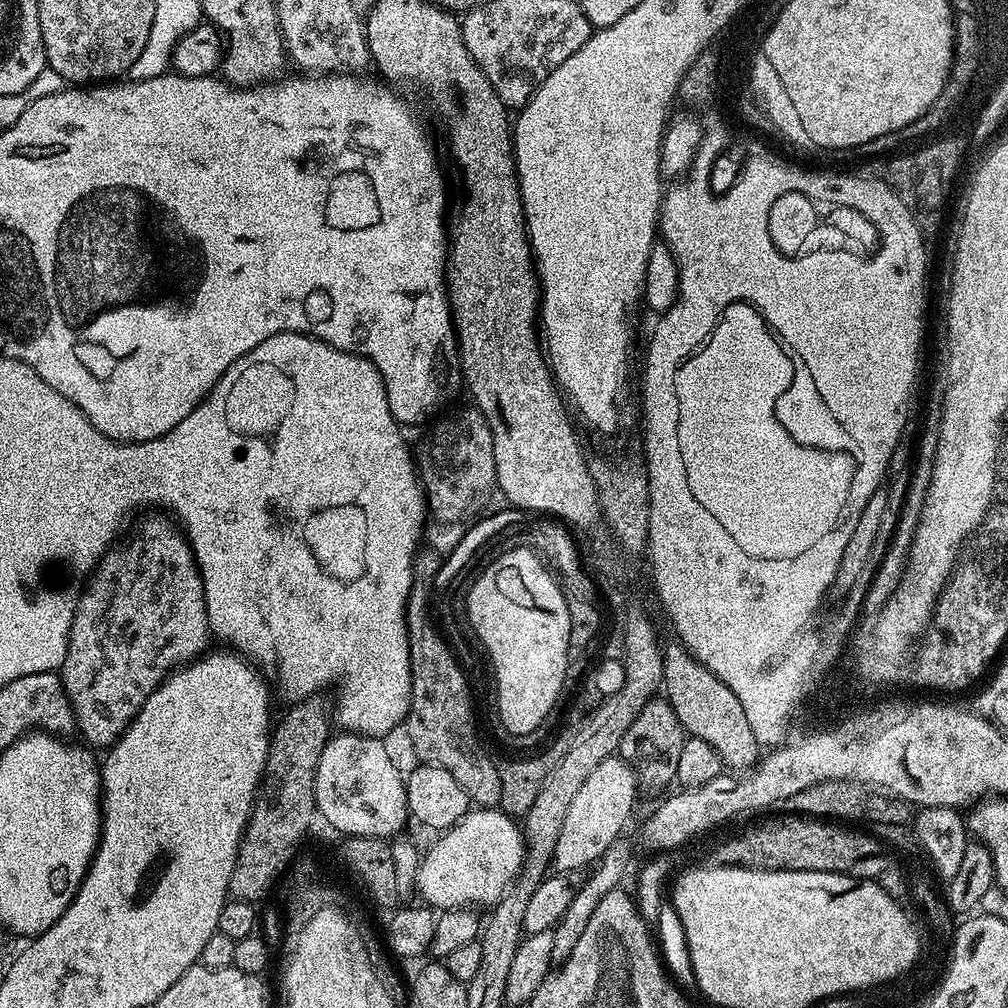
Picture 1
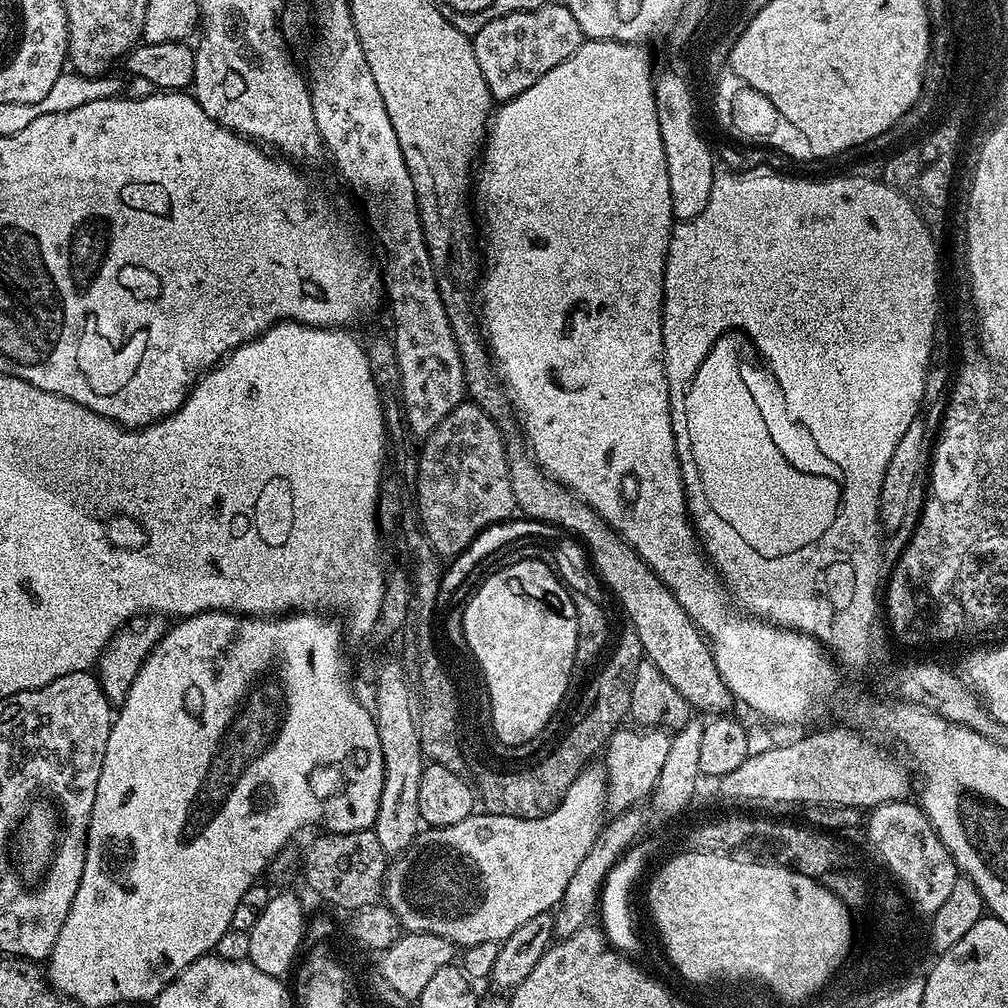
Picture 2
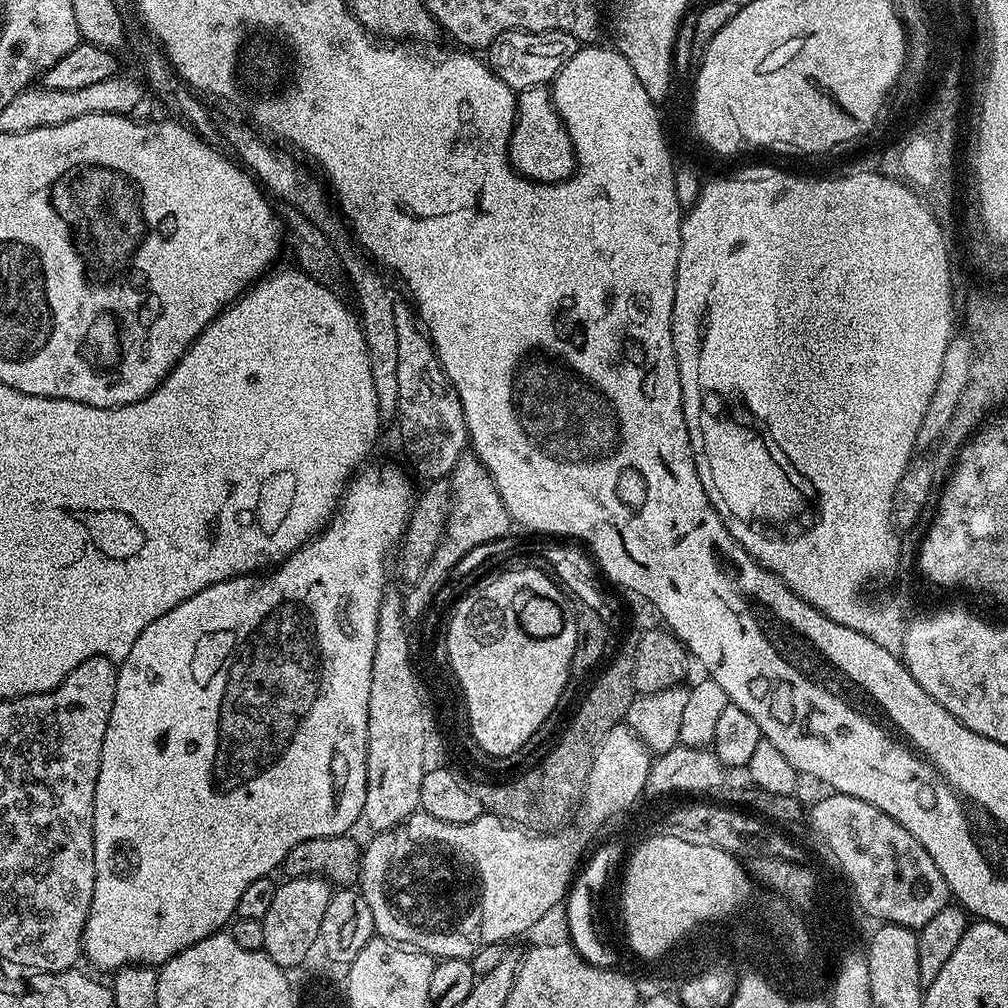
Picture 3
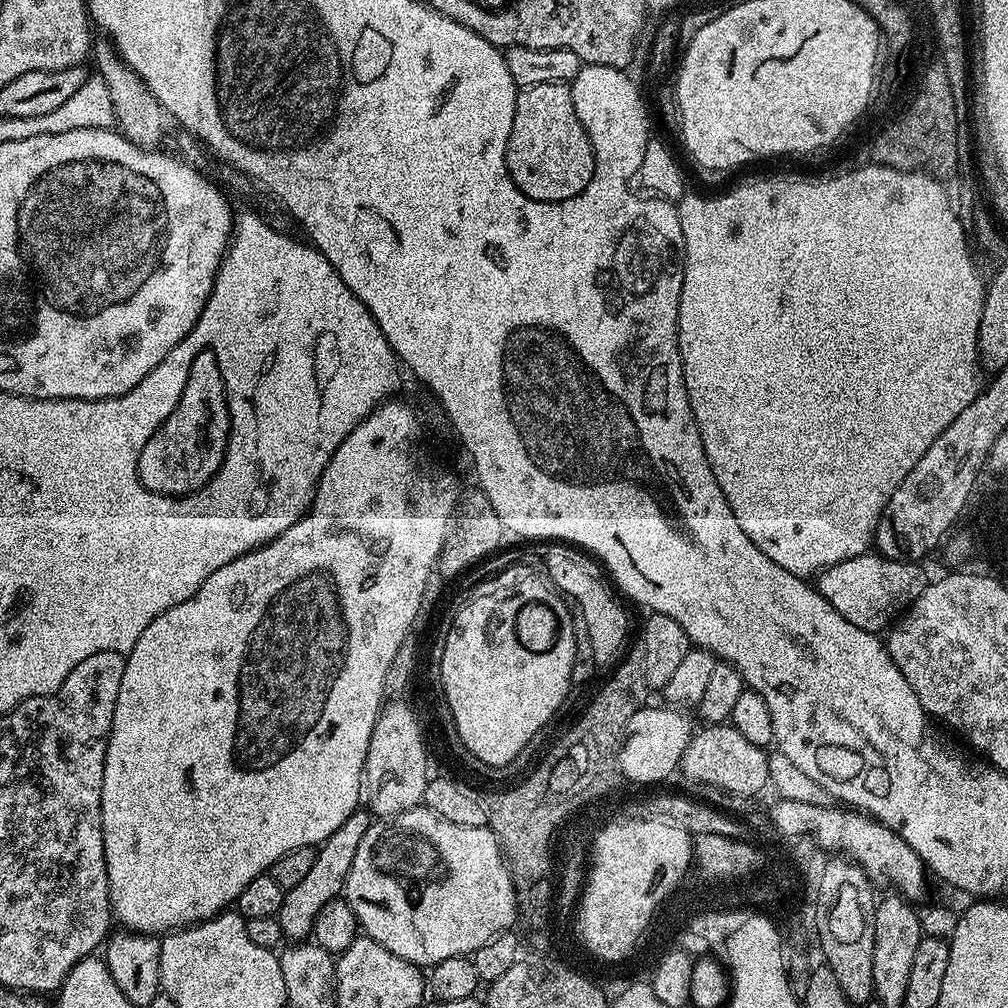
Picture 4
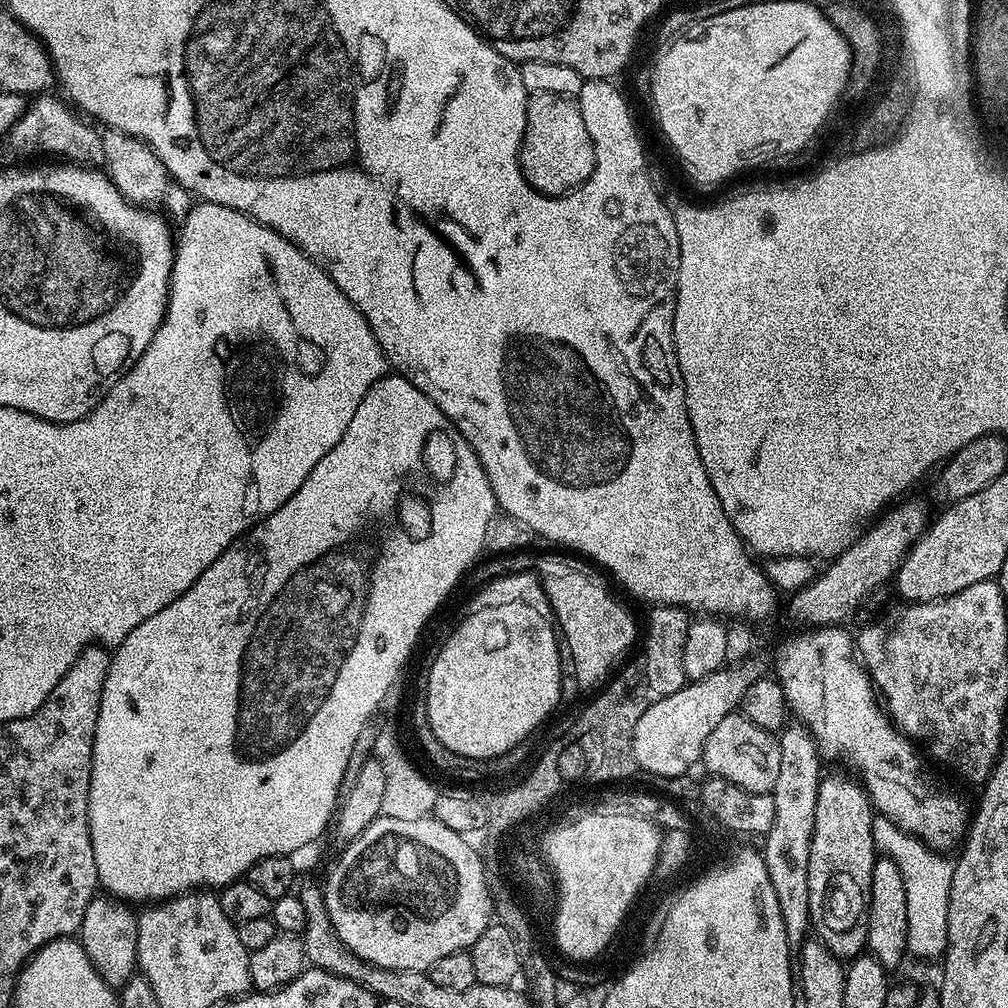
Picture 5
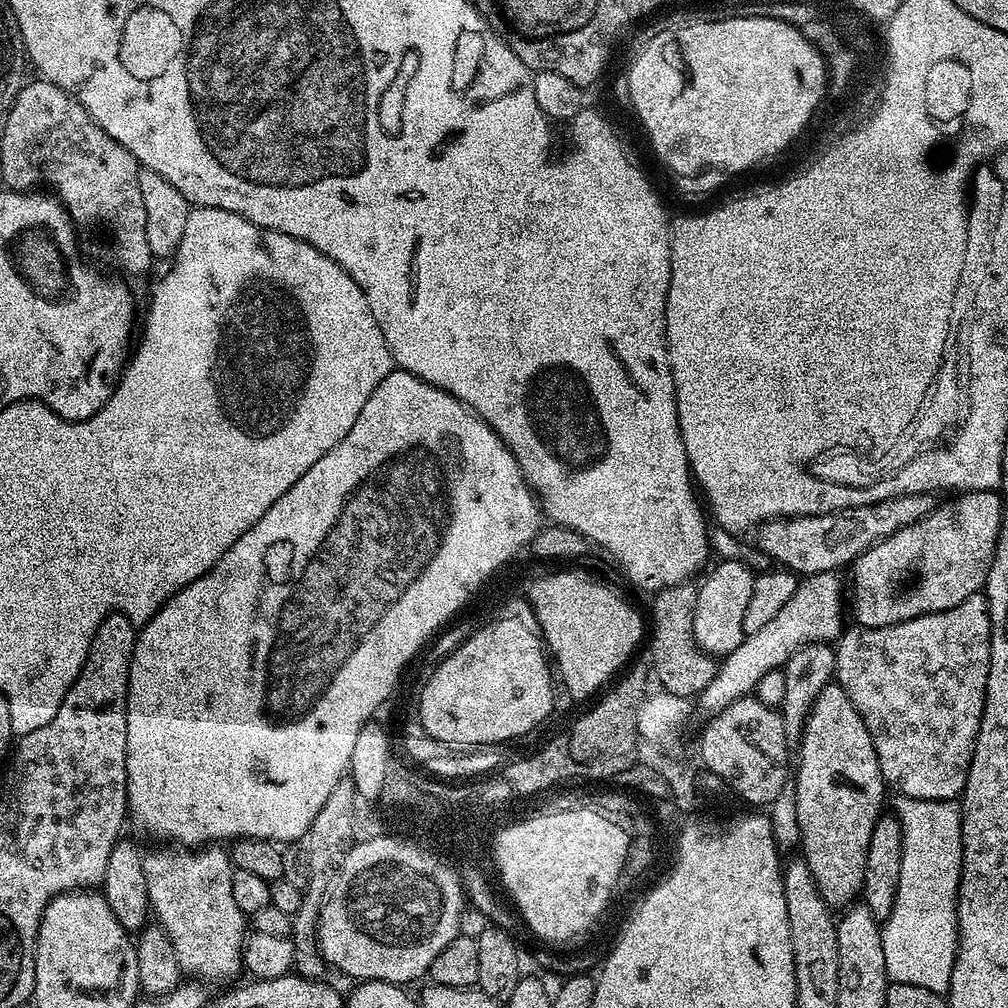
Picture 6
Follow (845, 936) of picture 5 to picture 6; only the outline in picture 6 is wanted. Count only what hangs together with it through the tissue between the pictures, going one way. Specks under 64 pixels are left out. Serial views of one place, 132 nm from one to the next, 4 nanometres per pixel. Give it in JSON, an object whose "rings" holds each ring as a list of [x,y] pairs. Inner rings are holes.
{"rings":[[[835,682],[828,683],[812,703],[812,709],[798,743],[800,743],[800,765],[797,768],[795,765],[794,768],[794,784],[796,780],[794,791],[800,827],[799,847],[804,848],[802,859],[808,865],[821,898],[833,909],[840,910],[851,905],[855,901],[852,899],[855,896],[857,899],[864,887],[866,850],[870,846],[870,834],[874,830],[876,819],[882,815],[880,803],[884,800],[886,785],[884,779],[880,777],[878,754],[874,750],[870,730],[866,730],[866,722],[862,722],[858,710],[850,702],[848,695]]]}

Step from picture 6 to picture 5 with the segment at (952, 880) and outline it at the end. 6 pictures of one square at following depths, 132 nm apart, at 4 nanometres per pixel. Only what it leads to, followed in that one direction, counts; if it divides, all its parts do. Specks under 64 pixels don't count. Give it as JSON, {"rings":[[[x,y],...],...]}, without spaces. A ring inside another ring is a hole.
{"rings":[[[877,815],[872,821],[872,837],[876,843],[877,853],[888,856],[898,866],[902,882],[906,886],[906,942],[911,955],[921,956],[924,960],[943,957],[948,946],[948,911],[950,910],[950,882],[952,881],[953,861],[947,860],[943,851],[931,848],[919,836],[911,836],[894,821]]]}

